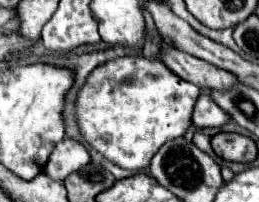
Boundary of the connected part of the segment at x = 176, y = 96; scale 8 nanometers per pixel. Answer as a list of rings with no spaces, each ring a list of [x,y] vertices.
[[[122,56],[90,72],[90,76],[86,78],[84,86],[80,88],[76,96],[74,116],[76,116],[76,124],[82,138],[96,152],[100,152],[104,158],[108,158],[120,168],[146,170],[154,152],[166,140],[184,136],[184,132],[192,126],[190,116],[198,96],[200,96],[200,88],[196,84],[184,82],[174,72],[170,72],[160,60],[148,60],[144,56]]]

